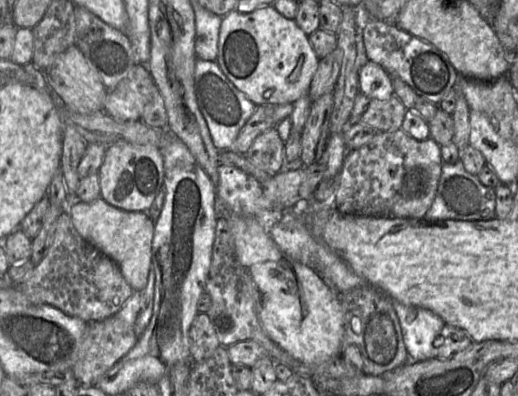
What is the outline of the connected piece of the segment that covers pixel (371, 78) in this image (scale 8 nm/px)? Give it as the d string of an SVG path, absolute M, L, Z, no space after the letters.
M368 60L359 69L359 91L367 97L387 101L394 96L392 78L380 65Z

